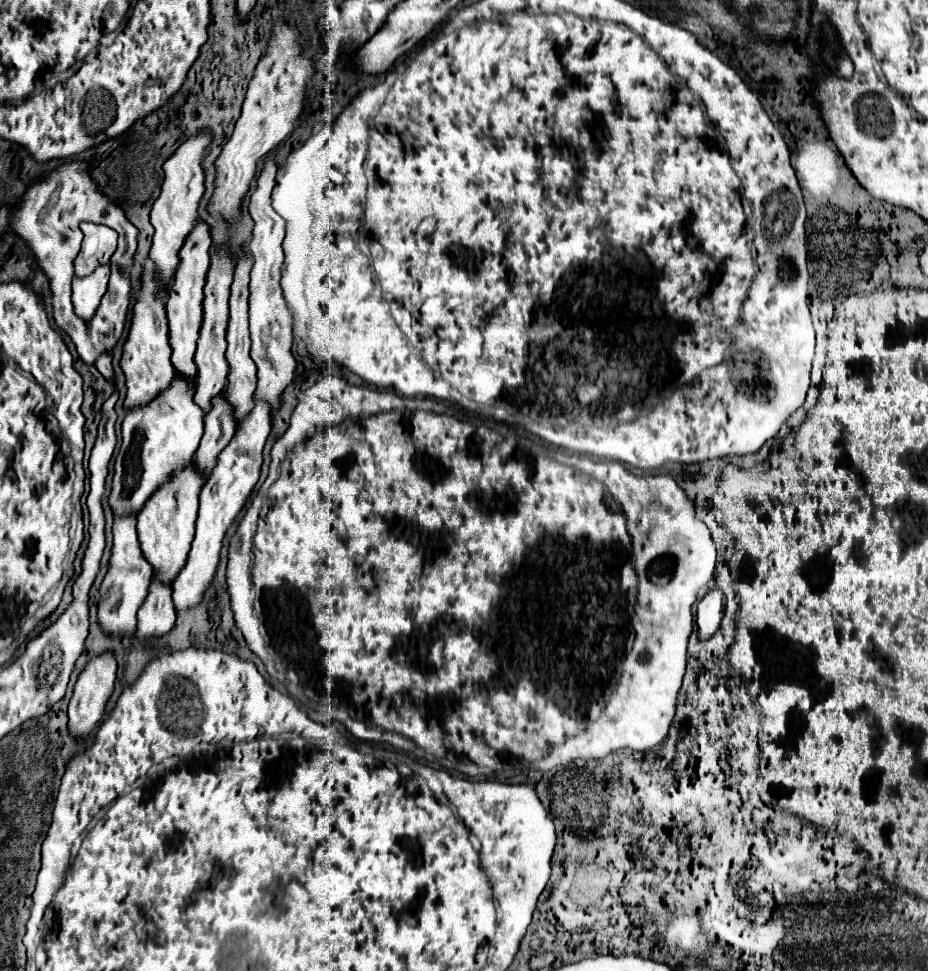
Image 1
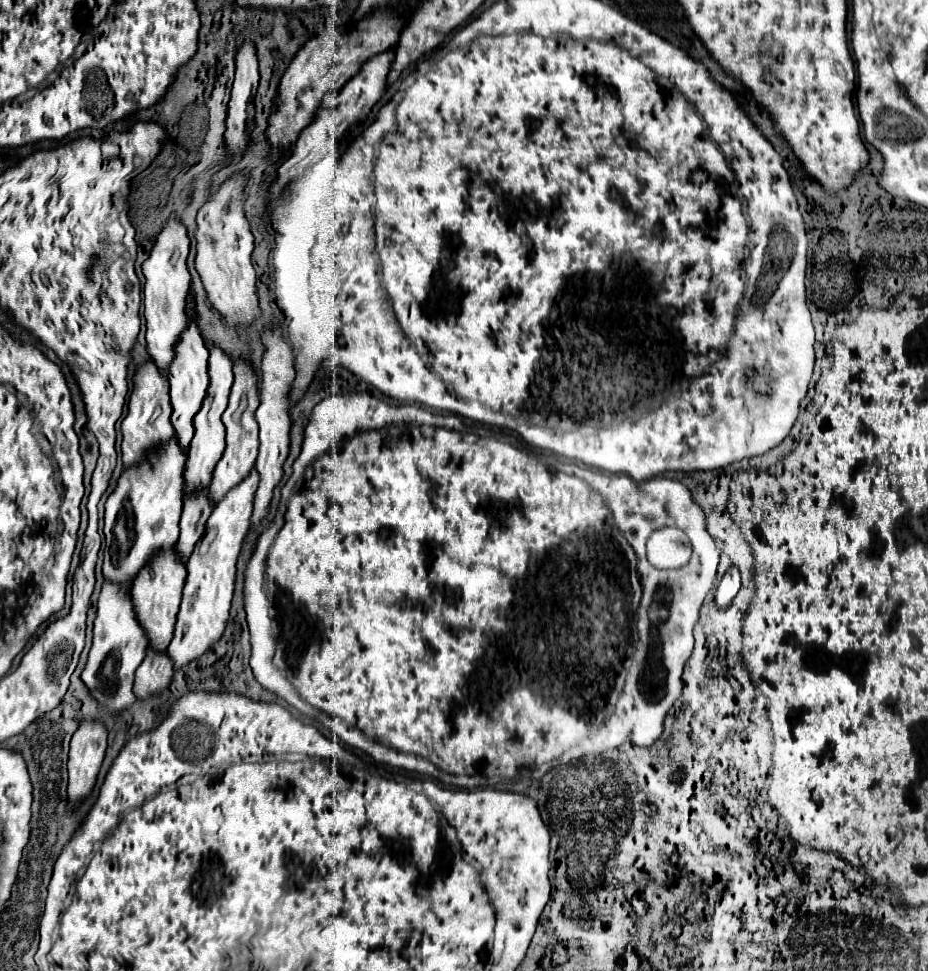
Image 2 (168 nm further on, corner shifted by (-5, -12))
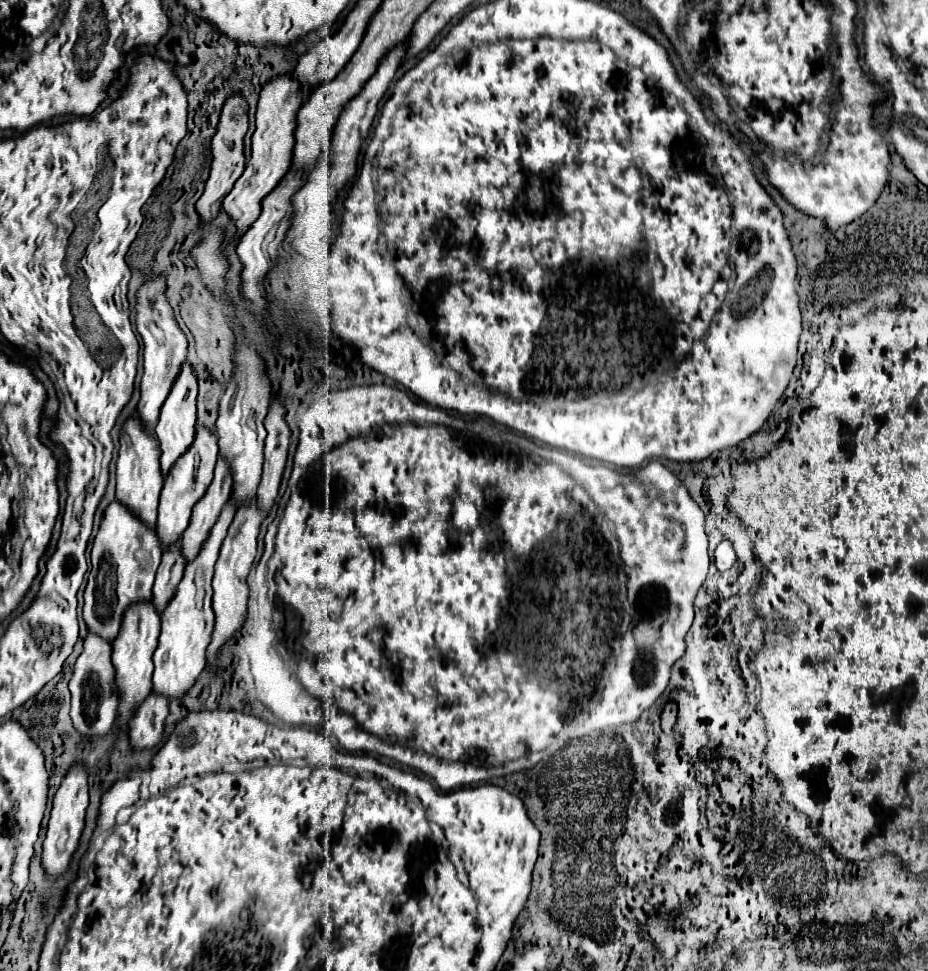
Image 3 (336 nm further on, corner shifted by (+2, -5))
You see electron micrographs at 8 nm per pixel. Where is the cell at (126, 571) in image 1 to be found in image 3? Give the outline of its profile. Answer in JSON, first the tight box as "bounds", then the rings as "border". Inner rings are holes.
{"bounds":[70,632,118,736],"border":[[[90,632],[84,640],[84,652],[74,664],[74,676],[70,680],[70,692],[72,692],[72,722],[78,732],[86,736],[102,736],[106,734],[114,722],[118,720],[118,684],[116,684],[116,672],[112,664],[112,642]]]}

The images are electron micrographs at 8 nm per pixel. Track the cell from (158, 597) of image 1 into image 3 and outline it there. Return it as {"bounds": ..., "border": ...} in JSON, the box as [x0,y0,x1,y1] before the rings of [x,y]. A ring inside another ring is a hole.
{"bounds":[130,692,168,748],"border":[[[150,692],[130,716],[130,742],[134,748],[152,748],[160,742],[164,718],[168,714],[168,698],[160,692]]]}

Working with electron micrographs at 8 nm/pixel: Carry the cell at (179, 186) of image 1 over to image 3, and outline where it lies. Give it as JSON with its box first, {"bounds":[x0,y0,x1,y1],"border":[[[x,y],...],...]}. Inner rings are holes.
{"bounds":[136,274,188,428],"border":[[[158,274],[158,276],[150,278],[146,284],[142,284],[136,292],[136,328],[144,342],[144,376],[142,376],[142,384],[140,384],[142,398],[138,402],[136,412],[148,428],[158,422],[160,406],[164,404],[166,396],[170,394],[172,382],[176,380],[180,366],[186,360],[186,348],[188,348],[186,334],[180,330],[180,326],[174,320],[174,312],[166,298],[166,290],[168,290],[166,276]]]}

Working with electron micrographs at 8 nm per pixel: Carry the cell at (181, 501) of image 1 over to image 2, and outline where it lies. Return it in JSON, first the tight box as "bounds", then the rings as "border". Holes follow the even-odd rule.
{"bounds":[131,549,185,653],"border":[[[175,549],[173,551],[163,551],[161,555],[157,555],[157,559],[153,557],[151,563],[141,569],[141,573],[137,575],[133,589],[131,589],[131,599],[133,599],[133,609],[135,609],[135,617],[141,625],[141,629],[145,631],[147,637],[147,645],[153,651],[165,653],[167,645],[171,643],[173,637],[173,625],[175,625],[175,617],[179,611],[179,603],[181,603],[181,591],[183,591],[183,583],[185,583],[185,565],[179,563]]]}

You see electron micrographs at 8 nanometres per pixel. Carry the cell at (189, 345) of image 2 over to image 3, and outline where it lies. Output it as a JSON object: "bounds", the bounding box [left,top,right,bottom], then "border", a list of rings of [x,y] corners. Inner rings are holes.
{"bounds":[154,362,198,476],"border":[[[184,362],[182,364],[182,370],[174,382],[174,388],[170,390],[170,396],[166,398],[164,406],[162,406],[162,412],[160,412],[160,418],[158,418],[158,424],[154,428],[158,440],[160,440],[160,464],[162,464],[162,472],[164,476],[168,474],[168,470],[172,468],[172,464],[178,460],[178,456],[182,452],[186,452],[186,448],[192,444],[194,440],[194,432],[196,432],[196,396],[198,396],[198,378],[196,378],[196,372],[194,368]]]}

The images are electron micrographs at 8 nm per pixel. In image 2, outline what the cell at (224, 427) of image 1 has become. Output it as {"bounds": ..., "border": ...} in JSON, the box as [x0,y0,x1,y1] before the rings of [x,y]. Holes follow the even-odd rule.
{"bounds":[177,489,211,563],"border":[[[207,489],[199,495],[185,501],[183,505],[183,515],[181,515],[181,535],[179,535],[179,541],[177,541],[177,553],[179,553],[179,559],[185,563],[187,557],[191,555],[195,543],[201,539],[201,535],[205,533],[205,523],[211,515],[211,503],[207,499]]]}

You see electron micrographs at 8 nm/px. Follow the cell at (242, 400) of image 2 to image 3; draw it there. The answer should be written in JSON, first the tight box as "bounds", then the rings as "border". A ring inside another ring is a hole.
{"bounds":[182,456,234,560],"border":[[[220,456],[216,462],[214,480],[208,486],[206,494],[198,500],[198,504],[194,504],[190,526],[182,534],[182,554],[186,556],[186,560],[192,560],[198,554],[202,540],[206,540],[210,528],[214,526],[214,520],[218,518],[224,502],[230,496],[232,484],[234,478],[230,472],[230,464],[226,464],[226,458]]]}

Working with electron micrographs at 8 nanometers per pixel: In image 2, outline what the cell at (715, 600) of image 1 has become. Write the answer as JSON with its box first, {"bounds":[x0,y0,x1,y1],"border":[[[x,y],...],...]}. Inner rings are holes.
{"bounds":[715,565,741,607],"border":[[[731,565],[731,567],[727,569],[727,573],[723,575],[719,587],[717,587],[715,605],[717,605],[717,607],[727,607],[727,605],[731,605],[731,601],[733,601],[733,597],[737,595],[739,587],[741,587],[741,573],[739,573],[739,569],[737,569],[735,565]]]}

